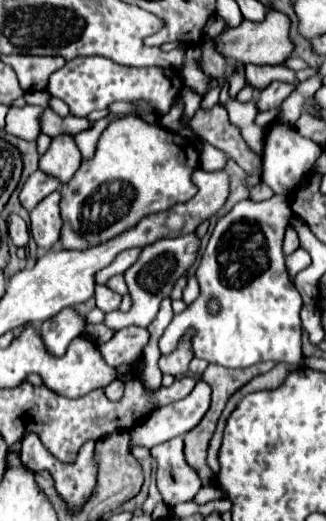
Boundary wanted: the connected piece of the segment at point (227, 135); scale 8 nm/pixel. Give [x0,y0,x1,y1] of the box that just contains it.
[188,104,260,174]

